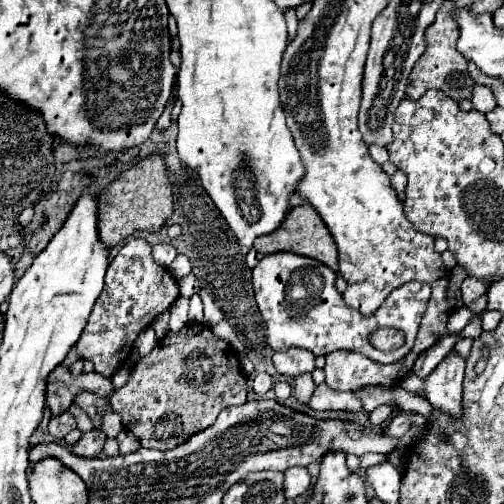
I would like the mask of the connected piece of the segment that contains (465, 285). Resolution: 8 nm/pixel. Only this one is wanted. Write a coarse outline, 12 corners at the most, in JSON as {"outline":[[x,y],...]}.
{"outline":[[466,277],[460,293],[464,303],[488,291],[486,281]]}

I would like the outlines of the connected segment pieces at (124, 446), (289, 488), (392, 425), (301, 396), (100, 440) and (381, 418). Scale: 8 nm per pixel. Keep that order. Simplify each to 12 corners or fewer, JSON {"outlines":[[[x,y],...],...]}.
{"outlines":[[[122,431],[116,439],[120,453],[140,449],[140,441],[130,431]],[[292,467],[286,475],[284,495],[294,499],[310,489],[306,467]],[[398,413],[384,435],[402,439],[410,429],[410,413]],[[296,375],[292,387],[306,403],[316,385],[310,375]],[[98,429],[82,433],[70,447],[80,457],[98,457],[106,435]],[[380,405],[368,413],[374,425],[382,425],[390,417],[392,407]]]}

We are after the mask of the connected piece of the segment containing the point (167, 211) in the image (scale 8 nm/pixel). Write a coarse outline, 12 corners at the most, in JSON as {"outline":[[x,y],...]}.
{"outline":[[152,153],[108,183],[98,229],[116,247],[174,213],[164,157]]}

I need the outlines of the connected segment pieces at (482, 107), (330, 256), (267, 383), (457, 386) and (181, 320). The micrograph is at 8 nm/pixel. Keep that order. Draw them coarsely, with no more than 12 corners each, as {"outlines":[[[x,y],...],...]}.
{"outlines":[[[474,83],[472,105],[480,113],[498,107],[494,91]],[[310,203],[292,207],[262,255],[292,251],[338,271],[336,243]],[[268,373],[254,377],[254,391],[264,395],[272,389]],[[450,351],[430,375],[408,373],[404,389],[460,415],[464,363]],[[178,297],[170,307],[170,331],[186,325],[188,299]]]}

